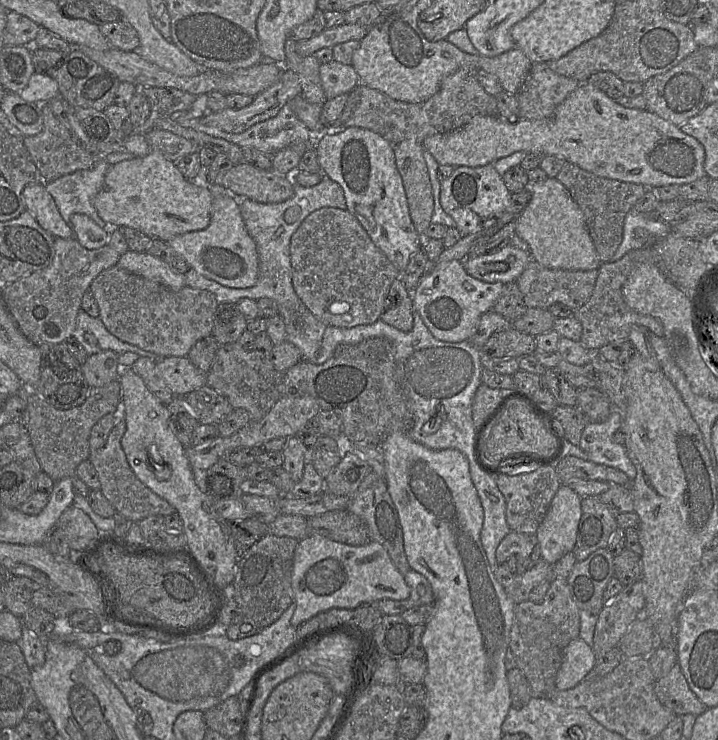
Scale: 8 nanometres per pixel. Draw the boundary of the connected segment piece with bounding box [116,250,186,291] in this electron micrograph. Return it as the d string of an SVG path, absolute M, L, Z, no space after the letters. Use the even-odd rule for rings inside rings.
M128 250L119 257L117 267L159 283L172 291L186 286L185 275L173 270L166 262L146 252Z

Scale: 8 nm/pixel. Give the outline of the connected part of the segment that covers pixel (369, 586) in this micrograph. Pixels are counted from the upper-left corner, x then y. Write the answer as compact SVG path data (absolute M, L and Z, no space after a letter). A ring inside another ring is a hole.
M318 534L307 535L298 542L294 552L291 586L296 604L291 623L295 627L318 613L332 608L354 609L381 599L404 600L408 599L411 593L404 575L395 567L386 549L380 543L370 541L367 544L352 546Z

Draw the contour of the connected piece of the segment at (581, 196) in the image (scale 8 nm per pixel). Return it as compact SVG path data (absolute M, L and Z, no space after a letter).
M570 162L563 166L557 175L557 180L567 188L584 213L590 236L601 263L609 262L622 242L624 220L627 213L645 195L647 188L641 184L596 176Z

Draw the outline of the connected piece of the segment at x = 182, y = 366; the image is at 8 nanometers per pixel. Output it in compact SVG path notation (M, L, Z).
M187 356L161 358L156 361L155 371L175 397L183 397L206 385L207 373L195 367Z

